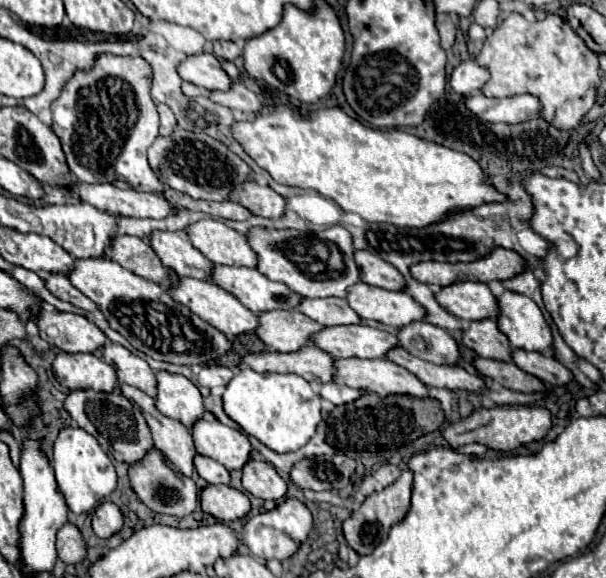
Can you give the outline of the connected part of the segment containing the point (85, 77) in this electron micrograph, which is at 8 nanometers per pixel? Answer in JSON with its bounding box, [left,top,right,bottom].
[51,54,165,192]

